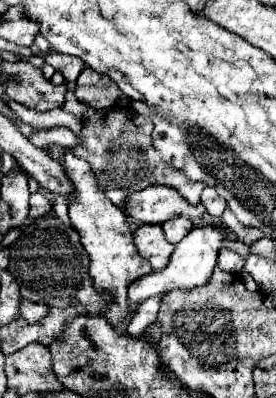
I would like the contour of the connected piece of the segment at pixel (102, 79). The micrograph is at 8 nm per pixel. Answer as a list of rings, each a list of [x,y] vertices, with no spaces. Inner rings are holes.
[[[86,66],[86,68],[80,72],[80,76],[78,76],[78,80],[76,80],[76,86],[86,86],[86,84],[106,84],[106,82],[108,82],[106,76],[102,76],[102,74],[94,72],[90,66]]]

